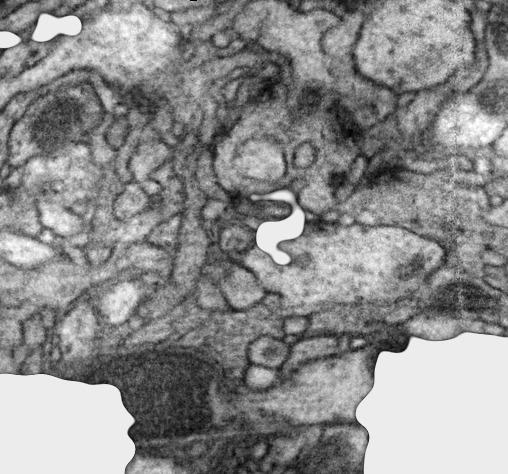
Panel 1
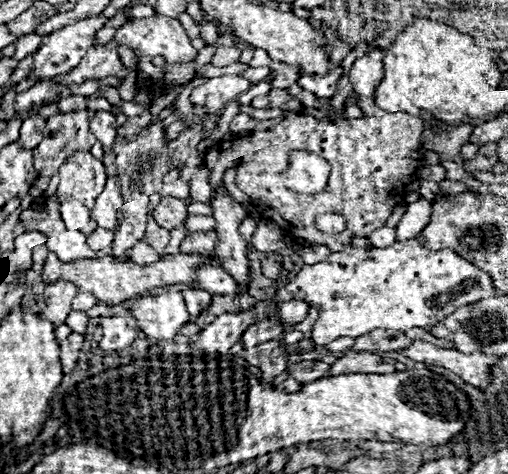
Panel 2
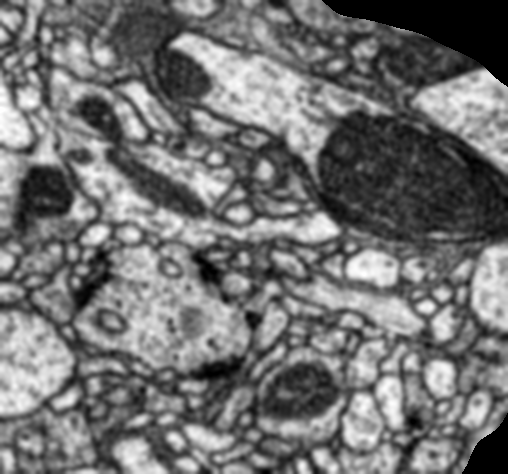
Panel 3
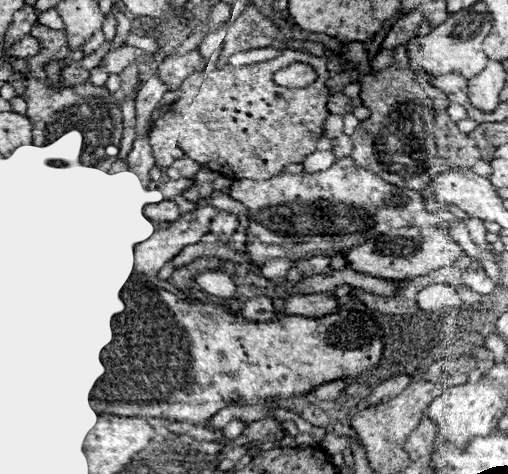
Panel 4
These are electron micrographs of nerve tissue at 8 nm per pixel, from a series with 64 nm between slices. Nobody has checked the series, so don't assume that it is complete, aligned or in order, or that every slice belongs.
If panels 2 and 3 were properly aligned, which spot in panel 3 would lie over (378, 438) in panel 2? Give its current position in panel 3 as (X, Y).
(238, 48)

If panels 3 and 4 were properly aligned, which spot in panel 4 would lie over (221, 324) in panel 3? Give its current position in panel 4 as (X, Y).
(197, 127)

